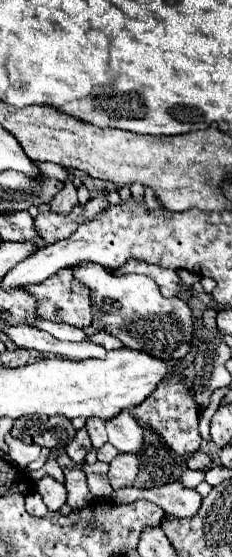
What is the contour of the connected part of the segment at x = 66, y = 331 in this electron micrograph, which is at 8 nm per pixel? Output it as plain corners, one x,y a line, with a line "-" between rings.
40,318
36,322
36,328
38,330
46,330
50,332
54,338
58,340
70,340
70,342
80,342
80,340
86,340
86,334
74,326
66,326
66,324
54,324
54,322
48,322
44,318

